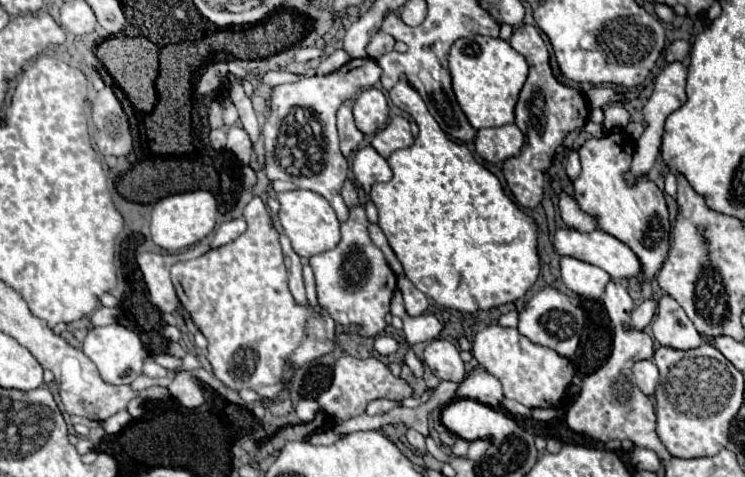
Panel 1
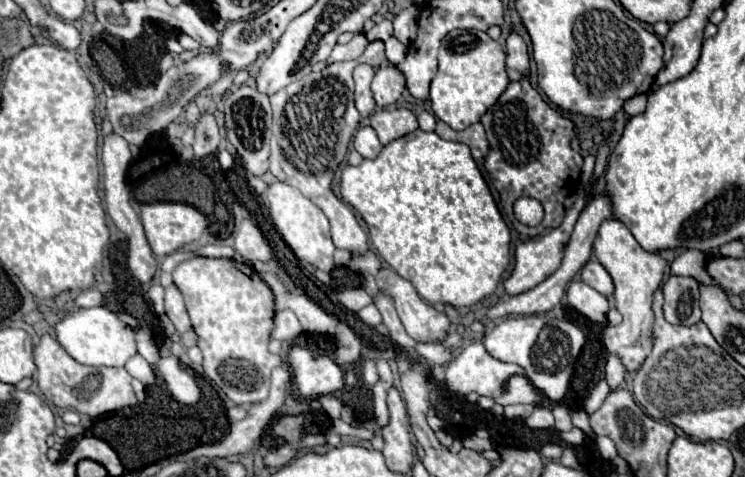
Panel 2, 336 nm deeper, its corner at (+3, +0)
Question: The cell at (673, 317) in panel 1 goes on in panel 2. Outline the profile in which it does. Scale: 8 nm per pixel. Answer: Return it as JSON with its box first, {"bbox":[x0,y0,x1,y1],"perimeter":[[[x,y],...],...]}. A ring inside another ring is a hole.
{"bbox":[664,277,700,325],"perimeter":[[[670,277],[664,285],[664,319],[672,325],[696,325],[700,321],[698,281],[692,277]]]}

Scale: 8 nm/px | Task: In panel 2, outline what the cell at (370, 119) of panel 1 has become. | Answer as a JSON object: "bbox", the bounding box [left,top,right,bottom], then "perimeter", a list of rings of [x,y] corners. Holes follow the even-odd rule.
{"bbox":[372,67,404,107],"perimeter":[[[380,67],[376,69],[374,81],[372,81],[372,95],[378,107],[388,107],[396,103],[396,99],[404,93],[404,75],[394,67]]]}

